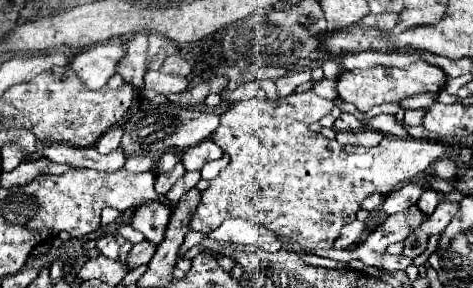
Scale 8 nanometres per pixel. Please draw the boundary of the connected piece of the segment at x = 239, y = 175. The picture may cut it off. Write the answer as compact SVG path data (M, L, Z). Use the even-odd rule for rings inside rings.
M315 92L289 94L279 102L261 102L257 98L251 98L229 106L229 110L221 114L221 124L211 140L221 146L225 154L231 156L231 162L211 180L209 188L203 192L201 202L189 224L191 230L209 234L227 218L243 218L255 224L263 224L267 230L291 238L309 250L329 250L339 238L341 228L355 220L355 214L361 210L361 202L369 194L389 194L397 190L401 184L409 182L417 174L423 174L433 162L437 162L437 158L443 158L451 152L451 144L445 142L427 142L397 136L385 136L377 148L341 146L337 140L329 140L319 132L309 132L307 126L311 122L317 122L331 110L333 102L317 96Z

